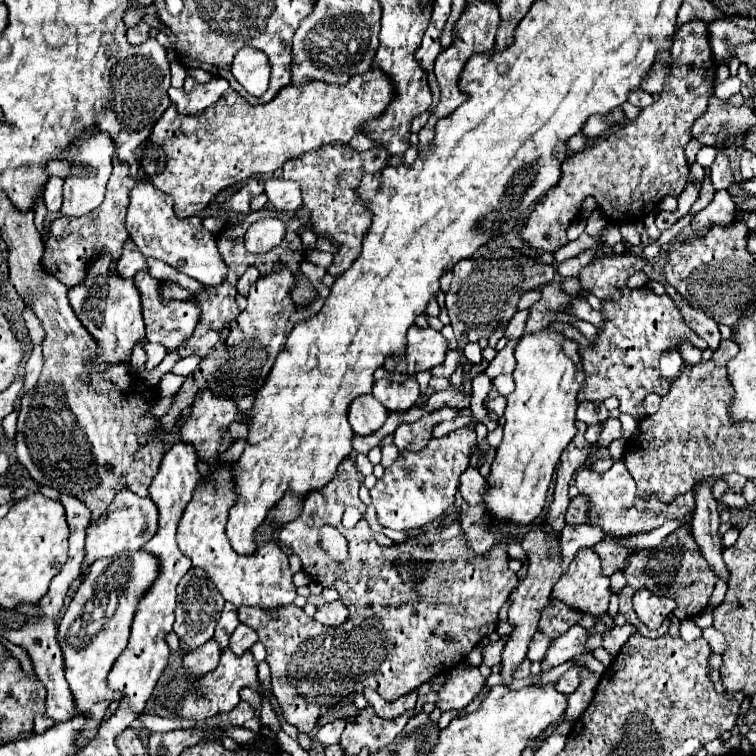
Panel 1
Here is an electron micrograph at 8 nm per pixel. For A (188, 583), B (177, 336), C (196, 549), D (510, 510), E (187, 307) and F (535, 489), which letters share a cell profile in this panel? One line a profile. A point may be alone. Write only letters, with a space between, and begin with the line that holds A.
A
B E
C
D F

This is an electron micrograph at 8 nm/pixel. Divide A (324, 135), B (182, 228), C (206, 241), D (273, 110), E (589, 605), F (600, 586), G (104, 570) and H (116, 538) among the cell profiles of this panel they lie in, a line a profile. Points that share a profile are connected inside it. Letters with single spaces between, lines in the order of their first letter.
A D
B C
E F
G
H

